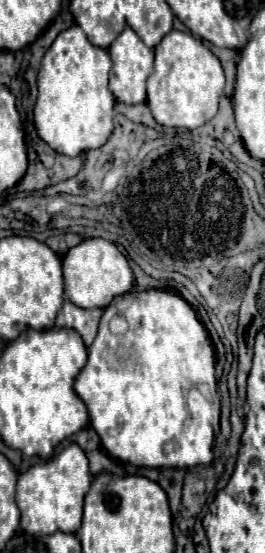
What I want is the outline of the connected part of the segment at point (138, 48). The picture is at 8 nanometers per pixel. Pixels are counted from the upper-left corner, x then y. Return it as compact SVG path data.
M126 27L114 43L108 47L112 57L110 91L116 101L136 105L146 101L146 79L152 73L154 51L142 43L142 39Z

